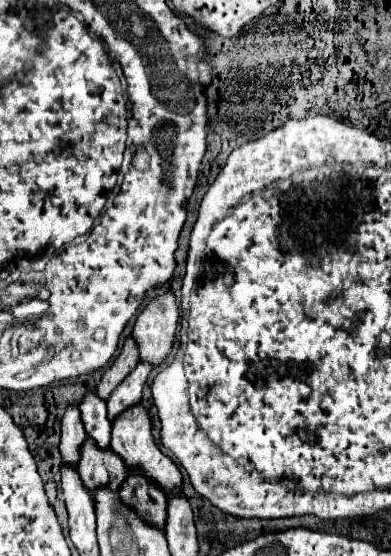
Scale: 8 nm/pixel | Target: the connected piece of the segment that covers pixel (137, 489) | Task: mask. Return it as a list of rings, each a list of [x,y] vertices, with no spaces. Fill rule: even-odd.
[[[128,472],[128,482],[120,490],[120,500],[134,510],[146,524],[152,524],[158,530],[166,526],[166,496],[140,472]]]

